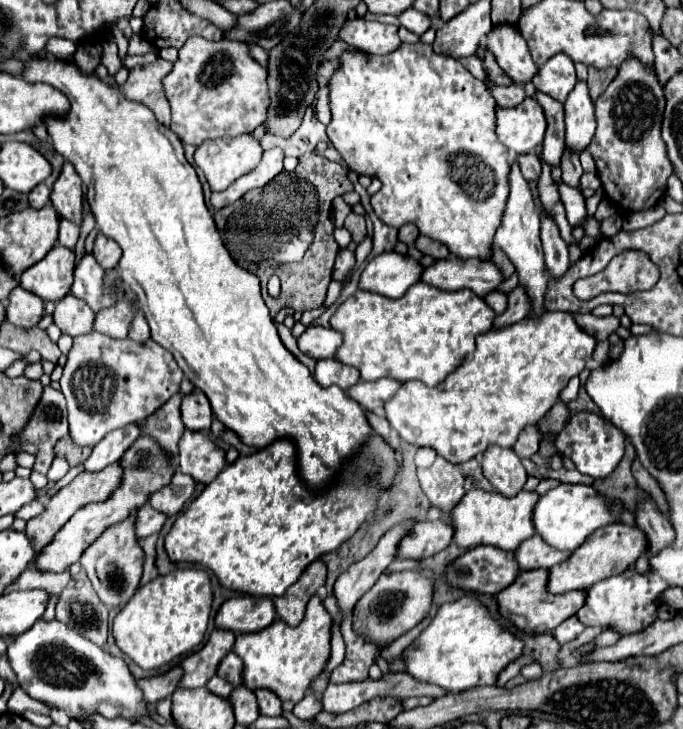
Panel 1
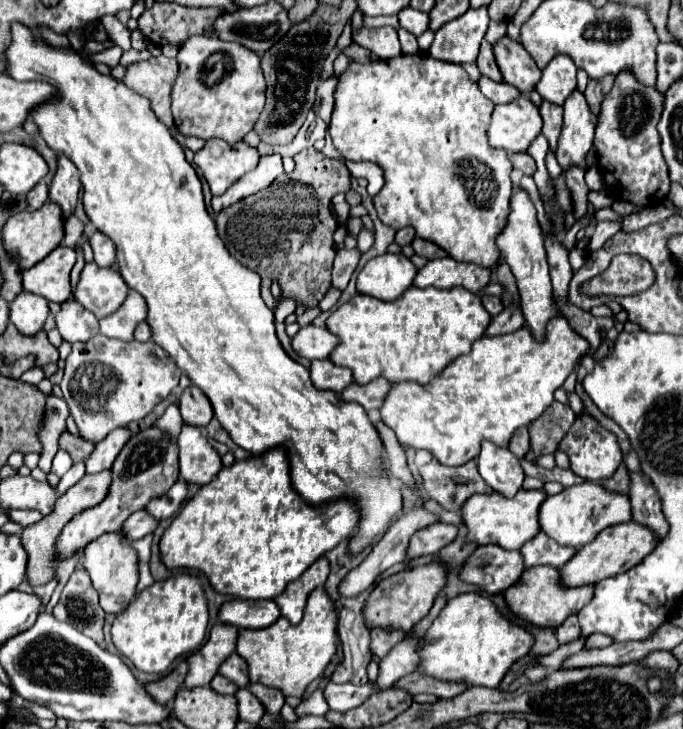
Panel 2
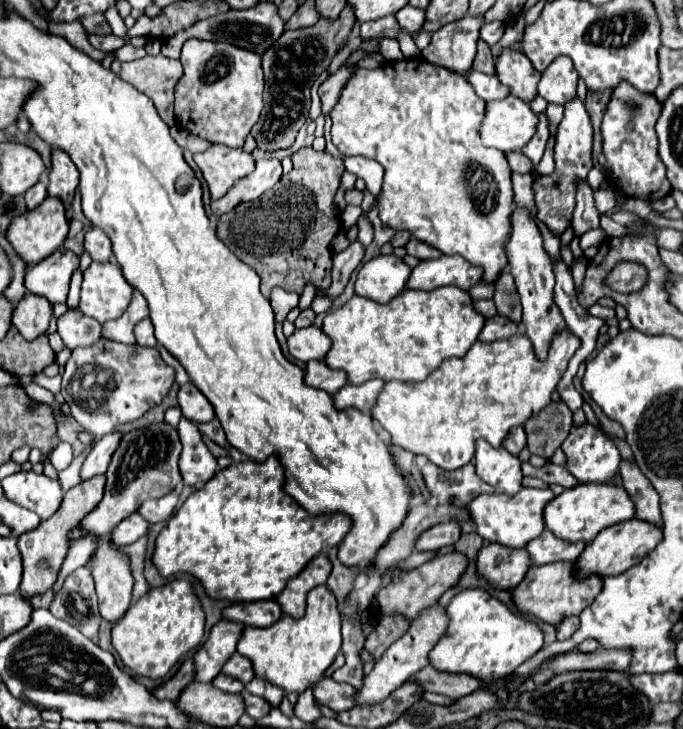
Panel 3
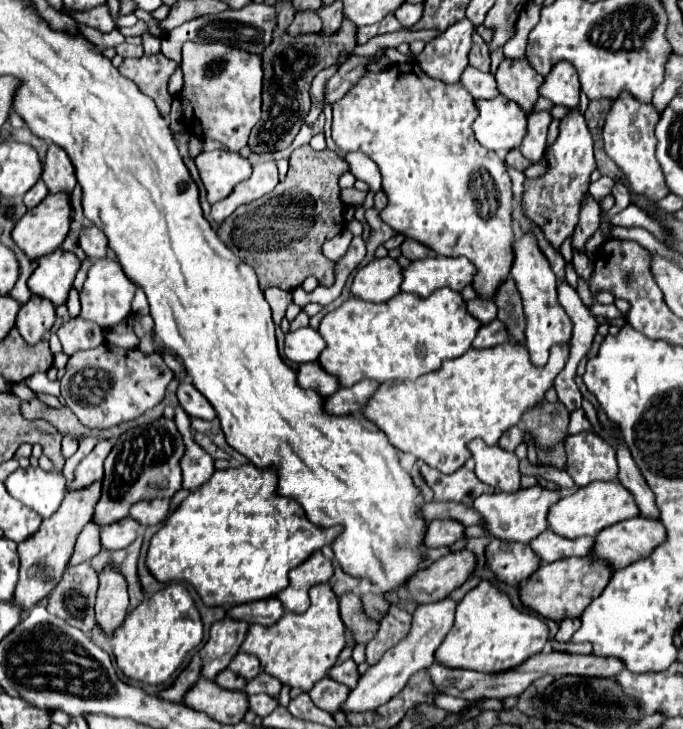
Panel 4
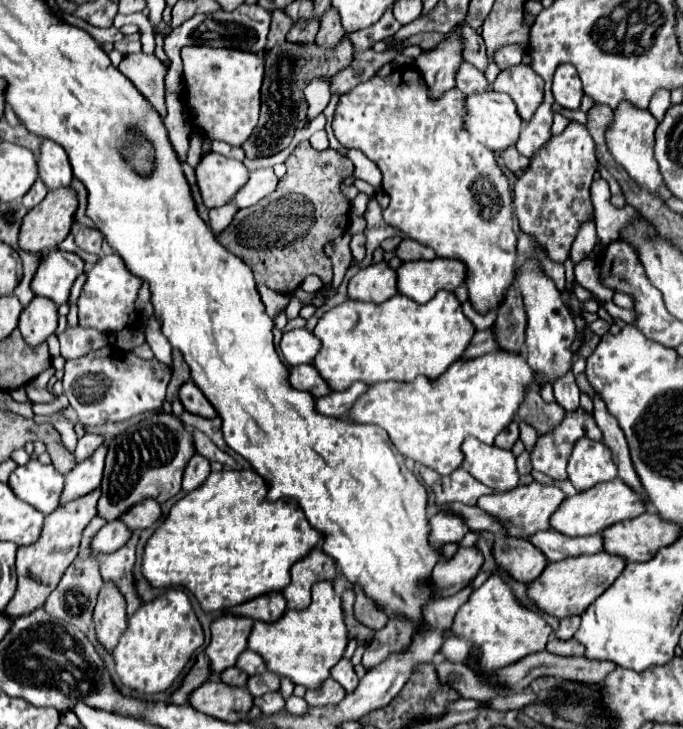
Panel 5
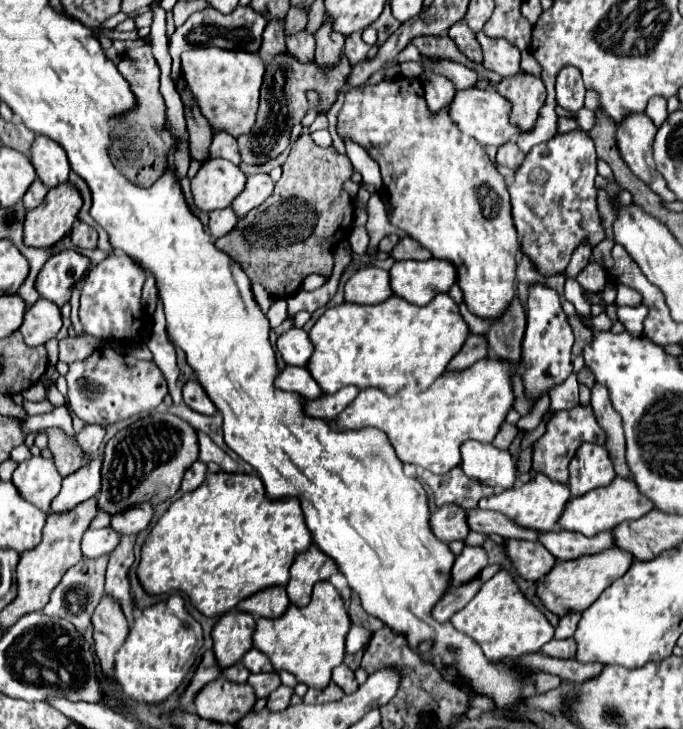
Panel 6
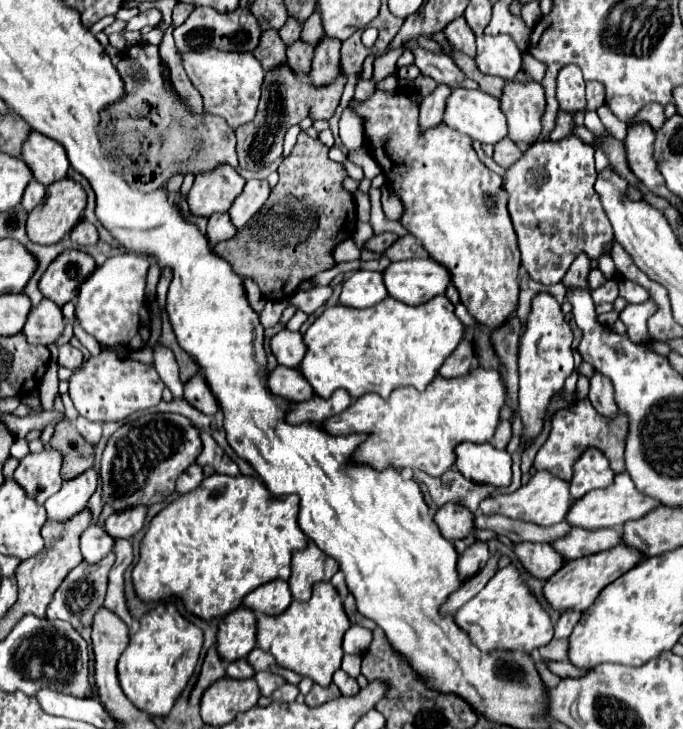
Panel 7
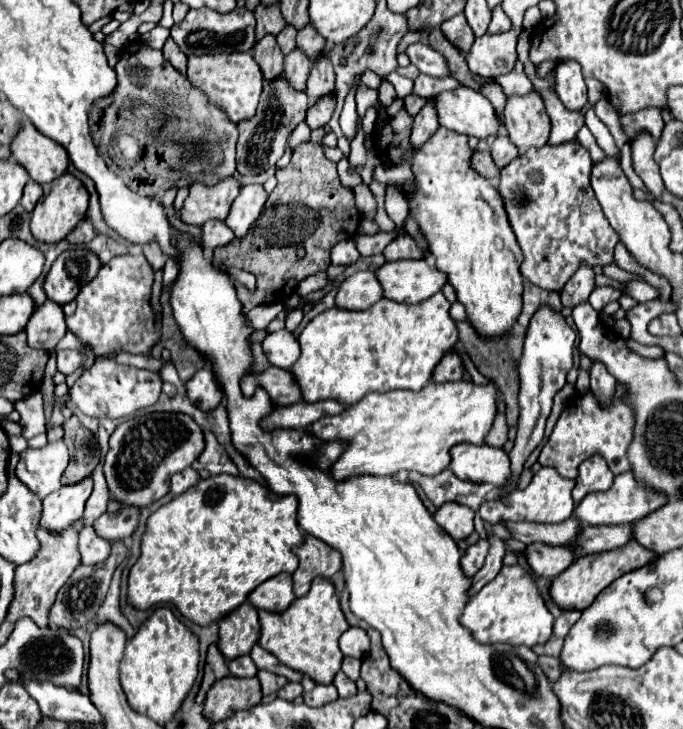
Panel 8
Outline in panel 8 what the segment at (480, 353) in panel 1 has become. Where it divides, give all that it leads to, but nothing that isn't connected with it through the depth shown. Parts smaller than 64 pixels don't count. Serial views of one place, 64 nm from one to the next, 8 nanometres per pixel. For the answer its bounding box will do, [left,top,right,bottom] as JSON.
[310,380,496,482]

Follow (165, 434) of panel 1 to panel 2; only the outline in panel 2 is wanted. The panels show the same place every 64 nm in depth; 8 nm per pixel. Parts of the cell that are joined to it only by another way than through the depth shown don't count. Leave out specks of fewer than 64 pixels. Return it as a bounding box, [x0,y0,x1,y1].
[154,404,182,438]

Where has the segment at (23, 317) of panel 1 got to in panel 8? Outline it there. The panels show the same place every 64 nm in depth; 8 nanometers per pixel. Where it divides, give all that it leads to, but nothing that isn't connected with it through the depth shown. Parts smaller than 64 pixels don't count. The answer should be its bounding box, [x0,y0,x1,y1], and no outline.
[24,300,66,352]

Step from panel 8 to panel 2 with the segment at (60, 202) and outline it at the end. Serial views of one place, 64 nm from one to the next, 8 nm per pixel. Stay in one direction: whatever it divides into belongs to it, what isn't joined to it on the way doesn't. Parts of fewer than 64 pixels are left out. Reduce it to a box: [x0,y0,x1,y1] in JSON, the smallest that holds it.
[2,200,64,270]

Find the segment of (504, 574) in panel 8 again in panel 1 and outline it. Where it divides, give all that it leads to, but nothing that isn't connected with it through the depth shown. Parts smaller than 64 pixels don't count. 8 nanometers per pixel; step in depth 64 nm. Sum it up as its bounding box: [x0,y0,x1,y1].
[406,596,524,692]

